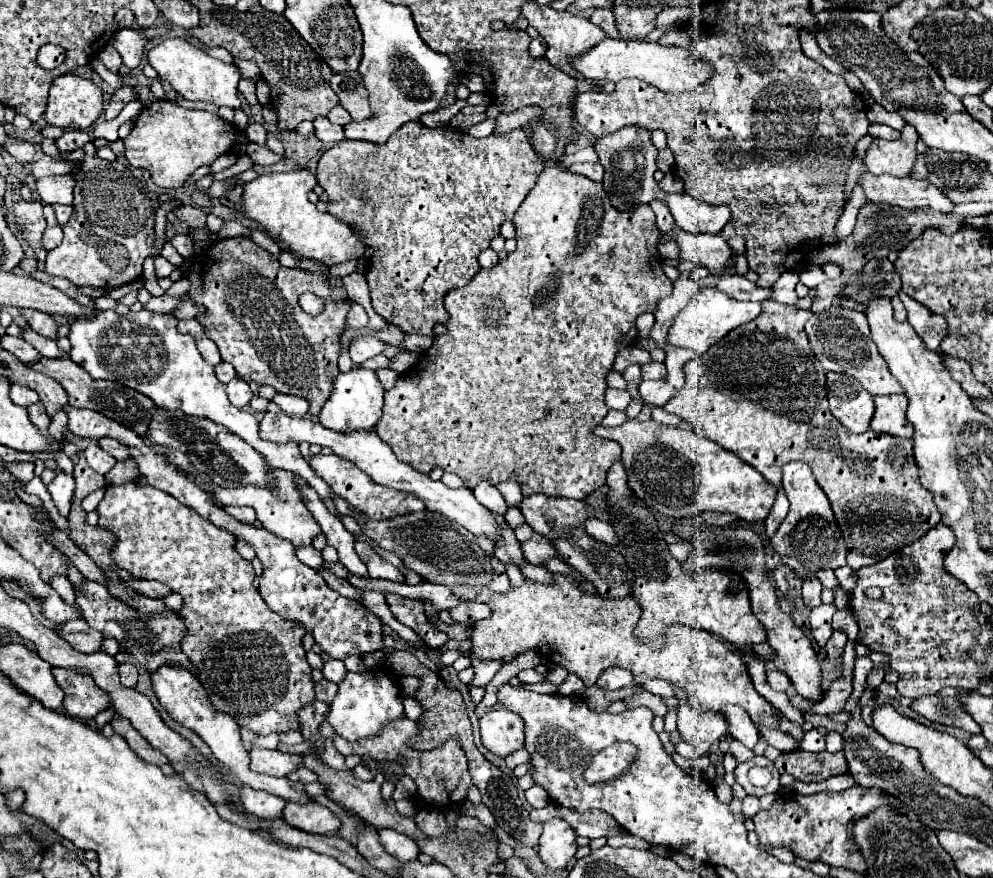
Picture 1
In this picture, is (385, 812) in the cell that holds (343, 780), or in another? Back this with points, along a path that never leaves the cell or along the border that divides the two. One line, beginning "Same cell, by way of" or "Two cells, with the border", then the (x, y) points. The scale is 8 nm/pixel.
Same cell, by way of (372, 806)

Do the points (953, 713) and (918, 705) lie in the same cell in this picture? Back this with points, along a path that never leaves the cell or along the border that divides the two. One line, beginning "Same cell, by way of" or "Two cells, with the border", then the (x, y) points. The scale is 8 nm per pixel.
Same cell, by way of (935, 716)

